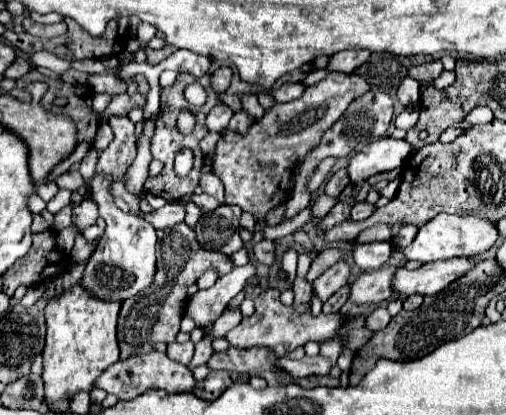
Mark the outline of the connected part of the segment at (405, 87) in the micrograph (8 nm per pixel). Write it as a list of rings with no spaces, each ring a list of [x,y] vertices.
[[[406,76],[402,80],[402,84],[398,86],[398,100],[404,104],[404,106],[410,106],[410,104],[416,104],[420,100],[420,82],[414,80],[412,76]]]

